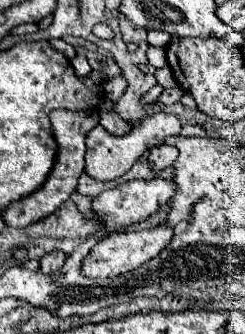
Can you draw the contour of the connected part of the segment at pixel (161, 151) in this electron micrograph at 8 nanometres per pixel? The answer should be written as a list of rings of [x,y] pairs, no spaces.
[[[159,144],[157,148],[149,150],[149,166],[153,172],[161,172],[165,168],[169,168],[175,158],[177,158],[177,148],[171,144]]]

